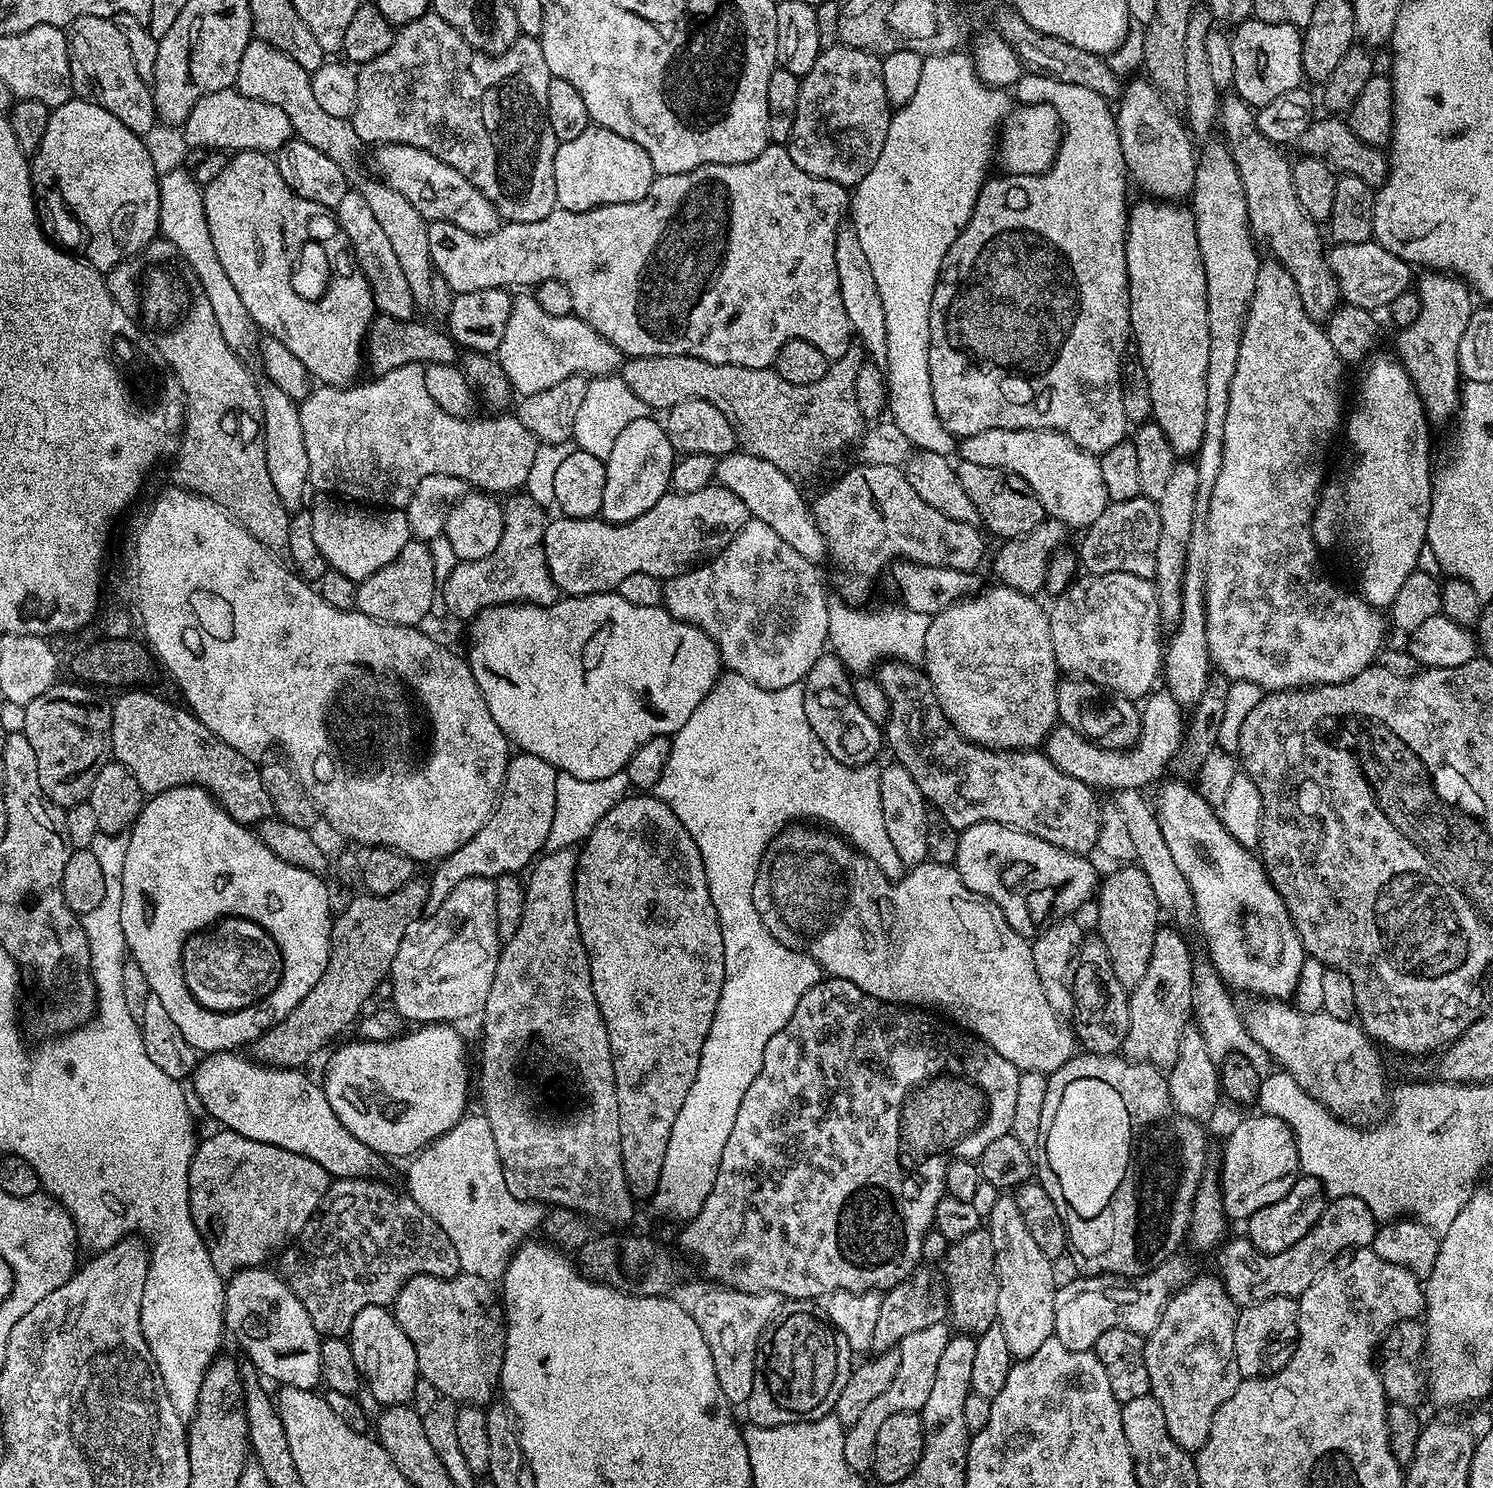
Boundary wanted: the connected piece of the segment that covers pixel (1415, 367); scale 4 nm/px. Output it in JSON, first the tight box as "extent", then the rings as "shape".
{"extent":[1395,270,1474,421],"shape":[[[1428,270],[1424,275],[1421,313],[1410,326],[1399,329],[1395,359],[1406,369],[1429,421],[1448,420],[1460,411],[1462,377],[1458,362],[1458,344],[1474,309],[1473,293],[1467,283],[1455,274]]]}

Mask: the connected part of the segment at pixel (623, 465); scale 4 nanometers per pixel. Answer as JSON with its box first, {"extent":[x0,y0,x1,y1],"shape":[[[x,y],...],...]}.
{"extent":[599,416,676,524],"shape":[[[644,416],[630,422],[622,429],[604,460],[606,483],[599,515],[609,524],[633,521],[650,510],[671,487],[676,451],[663,425],[652,418]]]}

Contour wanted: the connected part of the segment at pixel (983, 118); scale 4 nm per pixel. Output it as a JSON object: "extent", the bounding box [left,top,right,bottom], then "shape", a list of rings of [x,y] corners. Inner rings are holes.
{"extent":[850,51,1013,456],"shape":[[[967,51],[943,52],[923,59],[918,90],[908,102],[893,111],[878,162],[874,162],[870,174],[866,174],[862,182],[854,185],[850,196],[850,222],[854,230],[858,230],[858,242],[862,242],[866,258],[870,258],[870,271],[874,273],[878,298],[882,298],[882,311],[886,314],[887,411],[891,423],[906,434],[913,449],[948,456],[957,451],[958,440],[934,410],[934,394],[930,390],[930,302],[942,258],[946,258],[950,246],[954,246],[958,234],[962,234],[970,222],[978,194],[989,179],[996,127],[1011,110],[1013,101],[1005,89],[991,88],[981,80]]]}

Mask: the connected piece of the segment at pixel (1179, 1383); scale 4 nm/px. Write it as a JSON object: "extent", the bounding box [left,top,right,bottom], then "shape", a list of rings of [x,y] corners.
{"extent":[1144,1275,1242,1453],"shape":[[[1215,1275],[1200,1276],[1189,1279],[1183,1288],[1173,1292],[1164,1304],[1162,1318],[1158,1318],[1158,1326],[1144,1342],[1146,1354],[1146,1374],[1150,1374],[1150,1394],[1162,1406],[1162,1414],[1166,1418],[1166,1430],[1170,1430],[1170,1438],[1178,1442],[1178,1446],[1187,1452],[1197,1453],[1210,1434],[1210,1422],[1214,1422],[1214,1414],[1234,1390],[1238,1390],[1242,1379],[1238,1370],[1238,1362],[1234,1358],[1234,1326],[1238,1306],[1224,1289],[1224,1284]]]}

